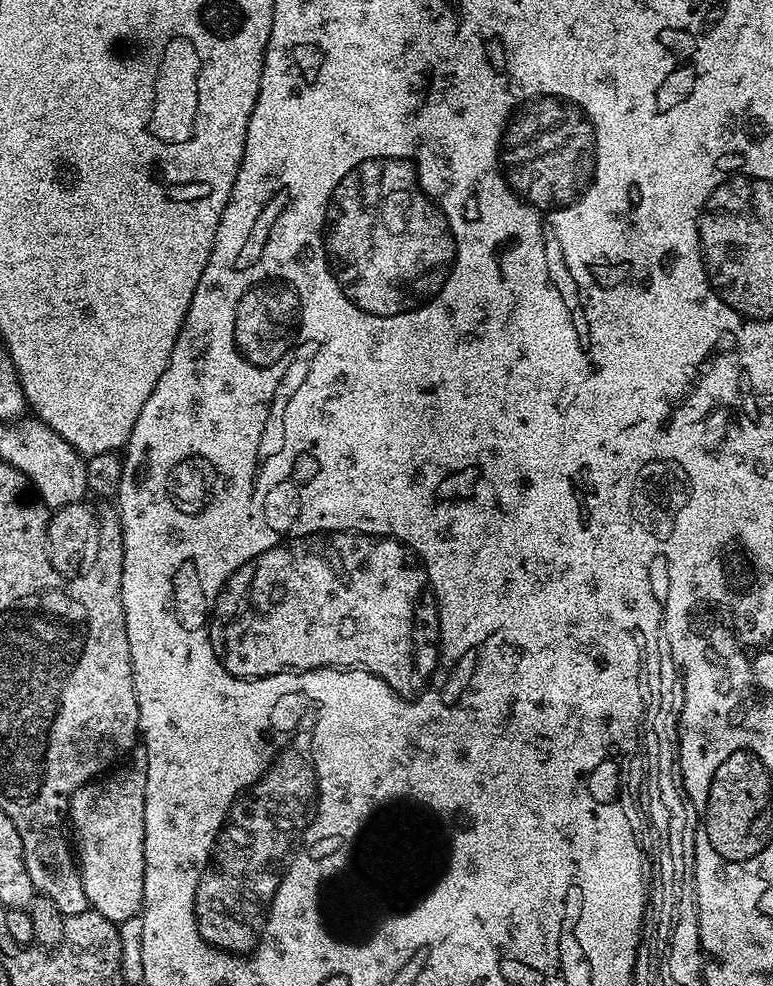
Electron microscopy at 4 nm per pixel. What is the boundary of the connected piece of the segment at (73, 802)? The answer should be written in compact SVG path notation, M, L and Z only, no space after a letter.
M137 746L133 748L128 762L129 764L121 772L113 771L103 778L93 780L91 784L83 784L73 794L71 800L68 801L68 811L66 813L70 824L72 820L73 837L71 836L71 839L74 841L74 855L78 861L82 886L86 890L86 898L88 899L91 911L102 914L102 918L113 920L118 926L123 920L128 920L131 916L137 915L144 907L144 823L146 822L146 750L144 747Z

